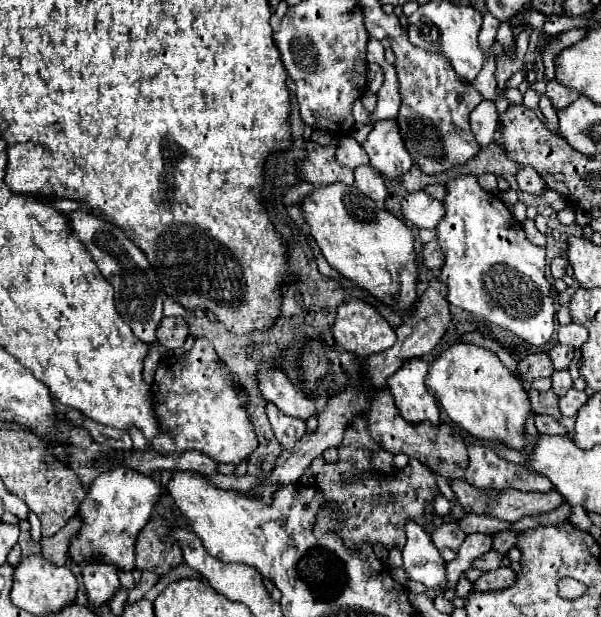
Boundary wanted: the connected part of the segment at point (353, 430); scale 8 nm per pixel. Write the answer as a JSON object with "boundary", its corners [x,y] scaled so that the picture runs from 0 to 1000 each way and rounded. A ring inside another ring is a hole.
{"boundary":[[[592,674],[586,681],[586,687],[579,687],[576,700],[572,700],[572,713],[562,720],[562,749],[559,755],[542,752],[529,768],[526,768],[526,788],[539,797],[542,814],[539,820],[529,827],[526,836],[526,849],[522,849],[522,862],[526,869],[546,865],[546,862],[559,862],[572,882],[582,891],[599,891],[602,882],[639,882],[639,888],[672,888],[672,875],[676,875],[676,862],[672,853],[679,843],[692,843],[692,849],[699,849],[712,865],[719,862],[719,856],[729,856],[732,849],[739,849],[735,836],[729,836],[725,830],[719,833],[719,853],[709,849],[705,833],[709,833],[709,817],[732,801],[729,784],[725,784],[725,771],[696,746],[682,746],[676,759],[661,759],[654,749],[654,736],[639,729],[632,720],[626,720],[626,713],[619,713],[616,700],[609,697],[612,681],[609,674]]]}

